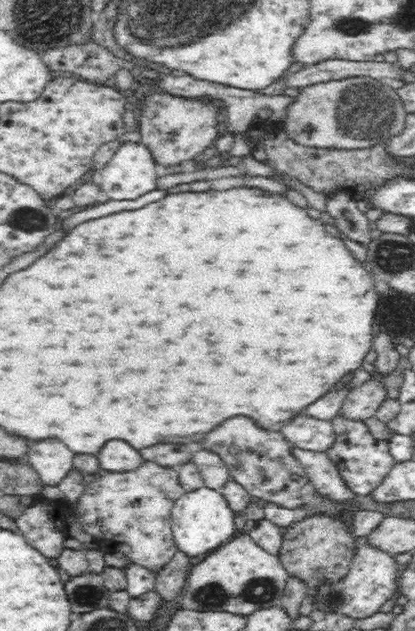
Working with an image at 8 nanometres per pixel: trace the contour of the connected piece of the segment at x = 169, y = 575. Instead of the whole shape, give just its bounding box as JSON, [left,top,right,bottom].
[155,551,191,602]

